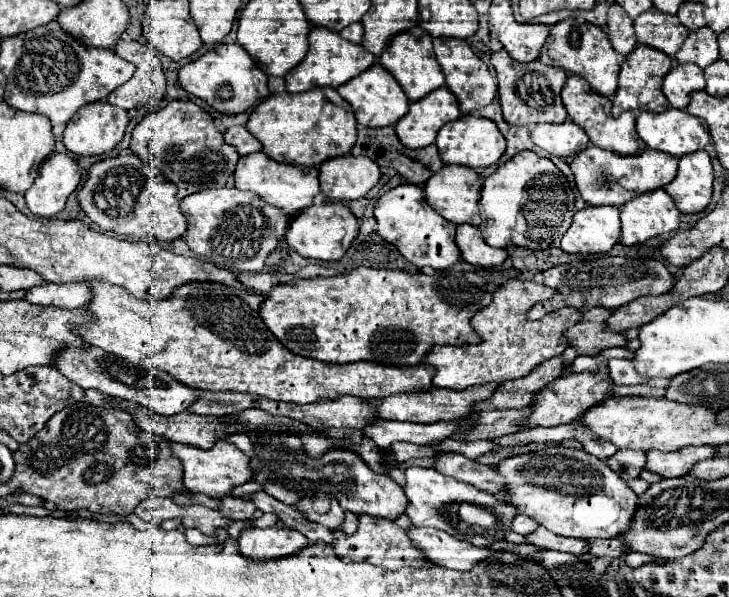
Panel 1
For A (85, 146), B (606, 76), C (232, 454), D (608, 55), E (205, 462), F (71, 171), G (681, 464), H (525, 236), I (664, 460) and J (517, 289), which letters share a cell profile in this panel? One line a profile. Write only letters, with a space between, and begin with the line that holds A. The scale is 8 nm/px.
A
B D
C E
F
G I
H
J

